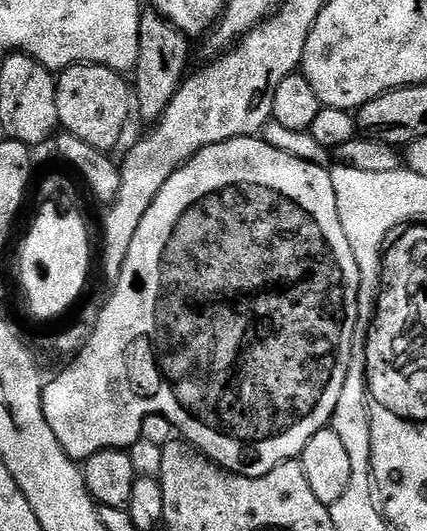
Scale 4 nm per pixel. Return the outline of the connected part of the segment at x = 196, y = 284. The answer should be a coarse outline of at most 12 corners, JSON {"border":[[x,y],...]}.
{"border":[[257,136],[164,183],[42,390],[69,457],[164,415],[238,477],[348,375],[330,169]]}

